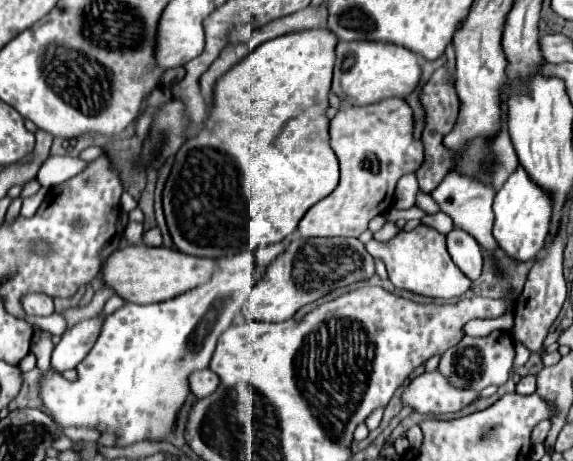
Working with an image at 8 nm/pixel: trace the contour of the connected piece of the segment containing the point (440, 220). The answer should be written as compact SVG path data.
M438 212L438 214L432 214L432 216L426 216L422 222L428 224L428 226L432 226L432 228L436 228L436 230L440 230L442 234L448 234L448 228L454 228L452 218L448 218L444 212Z

